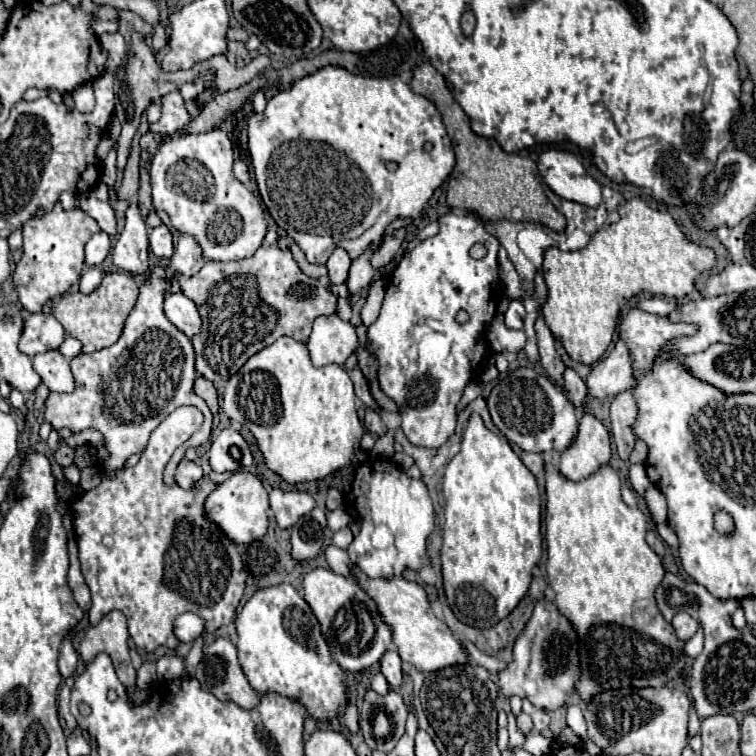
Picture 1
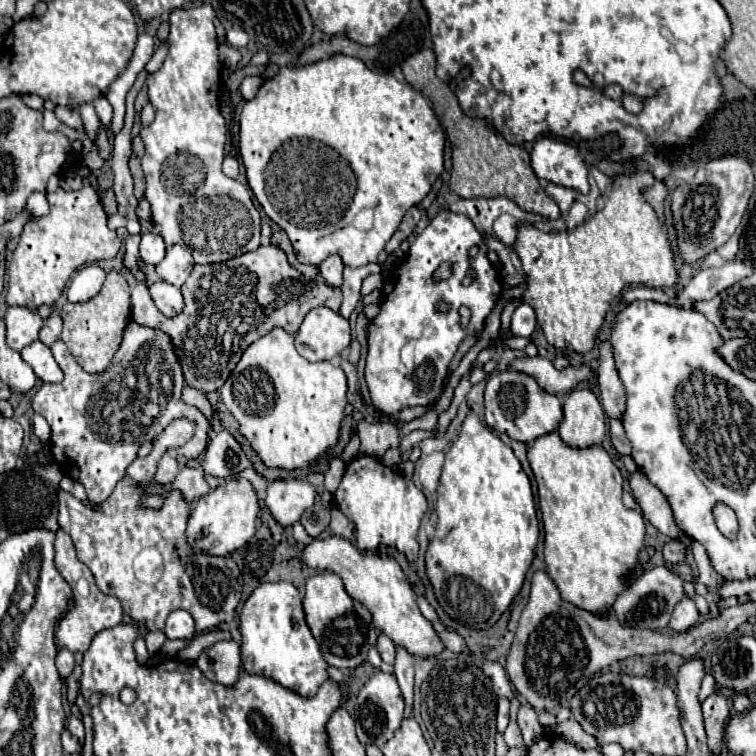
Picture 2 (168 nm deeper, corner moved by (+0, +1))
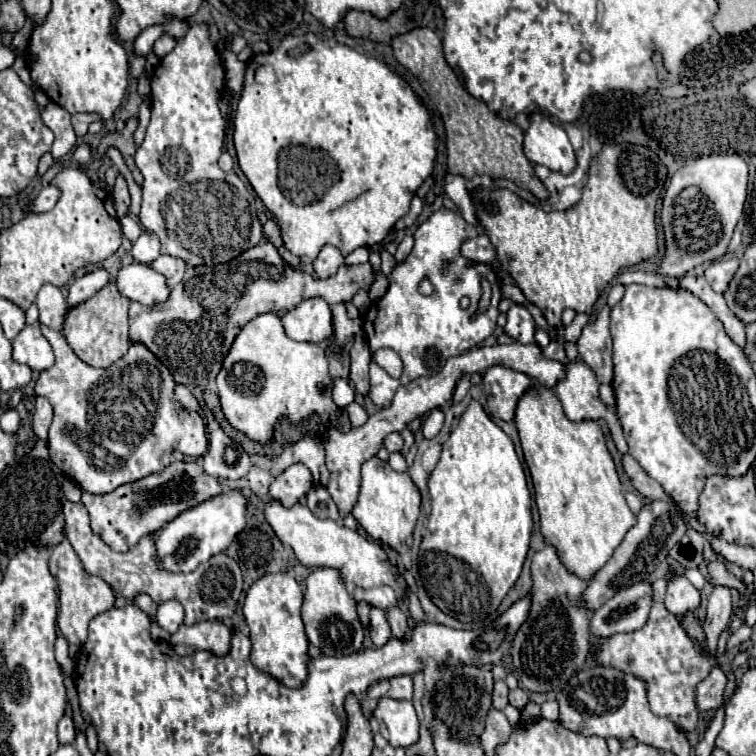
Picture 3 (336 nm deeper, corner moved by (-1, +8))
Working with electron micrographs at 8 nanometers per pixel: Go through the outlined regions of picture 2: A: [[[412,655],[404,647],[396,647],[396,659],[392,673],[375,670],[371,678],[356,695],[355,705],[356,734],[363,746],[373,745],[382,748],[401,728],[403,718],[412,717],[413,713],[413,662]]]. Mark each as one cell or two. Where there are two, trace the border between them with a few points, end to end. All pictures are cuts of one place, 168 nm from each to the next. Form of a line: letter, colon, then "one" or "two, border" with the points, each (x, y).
A: two, border (393, 673), (403, 699), (404, 717)

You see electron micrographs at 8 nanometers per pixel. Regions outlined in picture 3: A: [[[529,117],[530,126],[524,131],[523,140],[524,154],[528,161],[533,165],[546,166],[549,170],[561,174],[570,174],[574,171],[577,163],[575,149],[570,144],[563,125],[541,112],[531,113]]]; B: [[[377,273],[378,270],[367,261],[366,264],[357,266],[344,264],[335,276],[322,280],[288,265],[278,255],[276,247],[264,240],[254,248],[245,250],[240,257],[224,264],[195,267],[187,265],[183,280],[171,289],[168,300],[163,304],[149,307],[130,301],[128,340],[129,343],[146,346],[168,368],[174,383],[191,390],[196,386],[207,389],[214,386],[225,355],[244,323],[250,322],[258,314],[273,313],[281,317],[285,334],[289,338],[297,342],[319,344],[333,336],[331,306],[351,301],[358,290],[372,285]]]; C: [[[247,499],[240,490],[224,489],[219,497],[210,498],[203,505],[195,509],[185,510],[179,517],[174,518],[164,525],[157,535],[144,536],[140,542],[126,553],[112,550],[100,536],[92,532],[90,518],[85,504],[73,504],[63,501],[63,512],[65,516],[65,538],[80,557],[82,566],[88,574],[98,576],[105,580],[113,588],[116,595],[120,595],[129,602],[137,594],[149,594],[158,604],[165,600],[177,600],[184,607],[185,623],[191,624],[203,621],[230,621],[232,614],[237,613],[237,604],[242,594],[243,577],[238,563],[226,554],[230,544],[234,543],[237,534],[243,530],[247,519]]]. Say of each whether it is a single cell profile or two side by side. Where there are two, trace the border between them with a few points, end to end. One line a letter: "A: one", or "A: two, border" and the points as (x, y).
A: one
B: two, border (330, 307), (319, 296), (307, 297), (303, 298), (281, 317)
C: two, border (154, 535), (153, 544), (156, 565), (168, 572), (187, 573), (215, 553), (225, 551)

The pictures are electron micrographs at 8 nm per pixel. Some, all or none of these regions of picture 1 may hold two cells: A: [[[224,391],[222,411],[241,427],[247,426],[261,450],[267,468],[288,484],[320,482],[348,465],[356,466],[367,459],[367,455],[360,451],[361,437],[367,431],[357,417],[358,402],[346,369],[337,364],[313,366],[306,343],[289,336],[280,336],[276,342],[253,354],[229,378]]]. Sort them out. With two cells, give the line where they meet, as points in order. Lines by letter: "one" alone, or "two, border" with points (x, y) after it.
A: one

